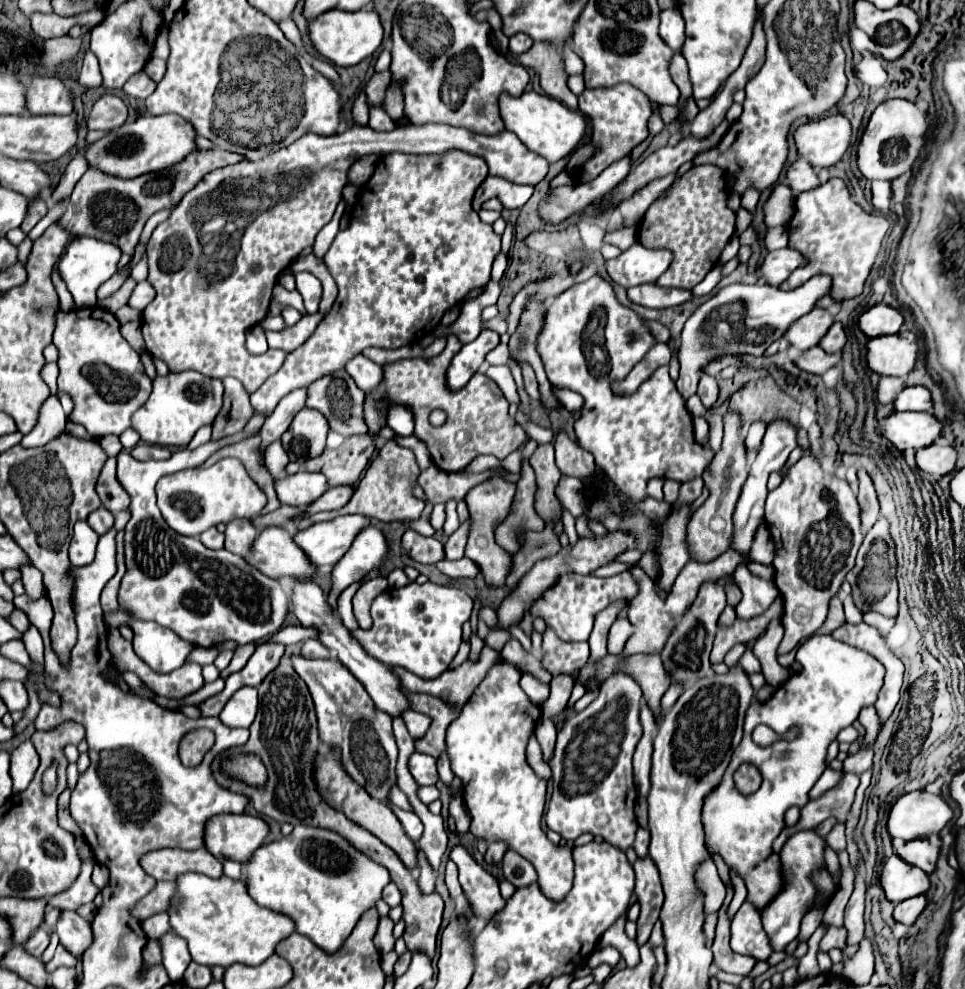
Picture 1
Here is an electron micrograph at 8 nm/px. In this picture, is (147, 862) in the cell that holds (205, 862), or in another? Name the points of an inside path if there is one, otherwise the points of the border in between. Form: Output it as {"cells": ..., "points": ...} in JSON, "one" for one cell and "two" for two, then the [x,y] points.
{"cells":"one","points":[[171,855]]}

